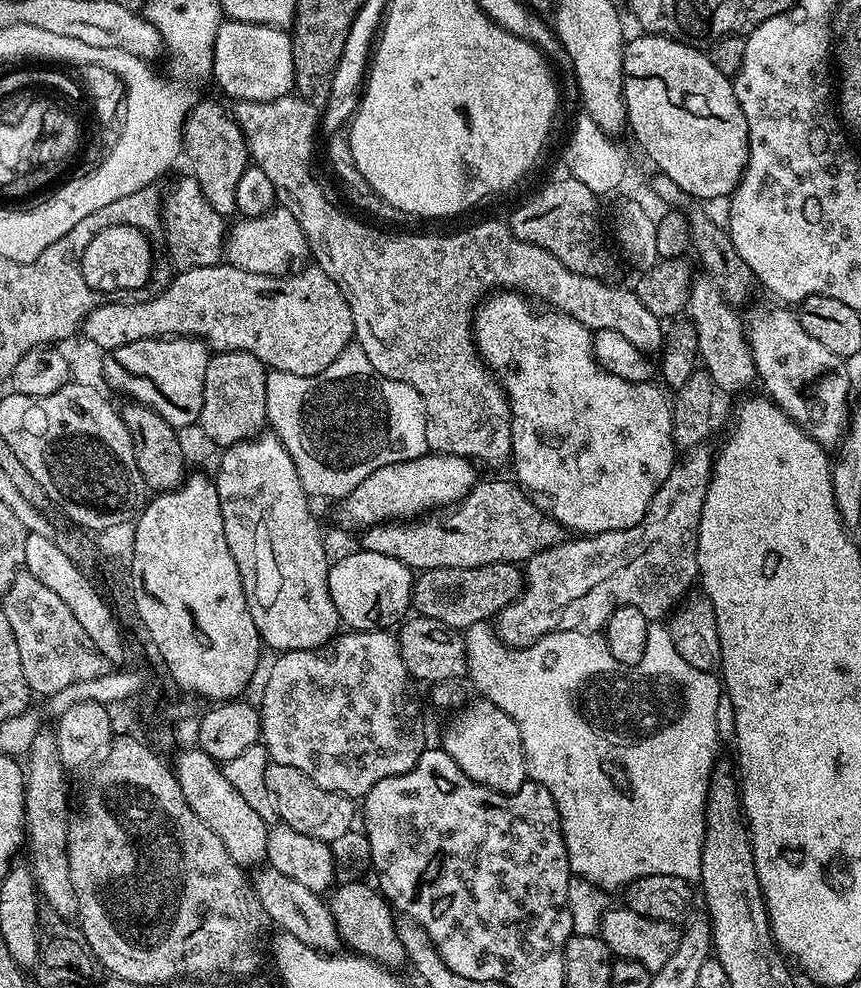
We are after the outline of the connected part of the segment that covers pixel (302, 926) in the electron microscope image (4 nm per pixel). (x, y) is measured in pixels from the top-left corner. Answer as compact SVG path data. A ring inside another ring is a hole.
M270 866L257 867L255 872L256 877L253 875L250 880L252 890L262 906L265 917L271 923L273 920L279 931L294 934L298 942L306 942L306 946L319 952L336 954L341 951L342 939L336 929L332 911L321 893L310 890L310 886L302 886L302 882L294 882L294 878L286 878L286 874Z

